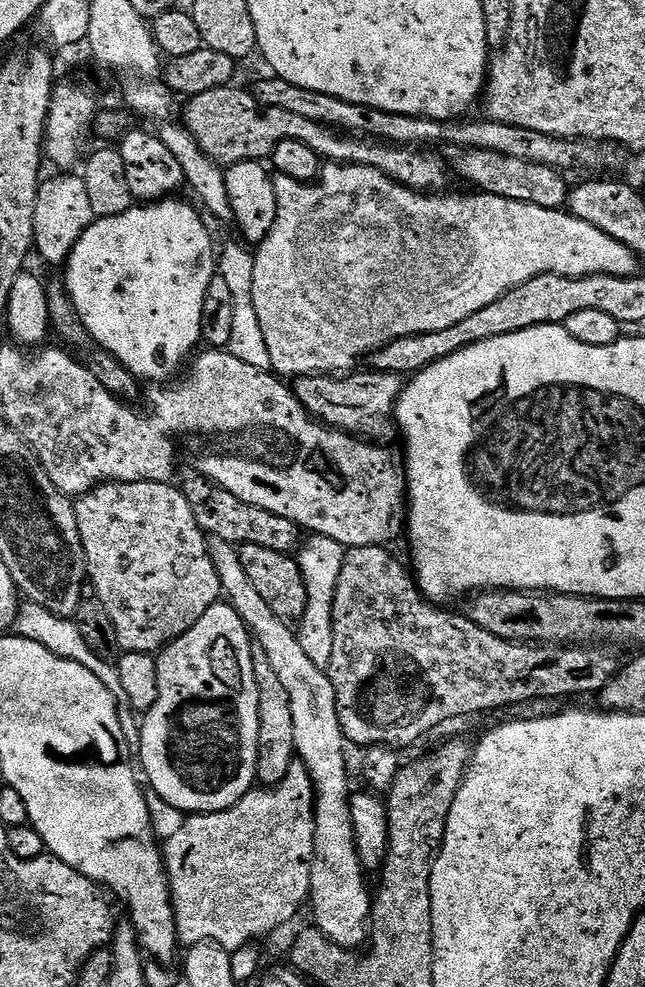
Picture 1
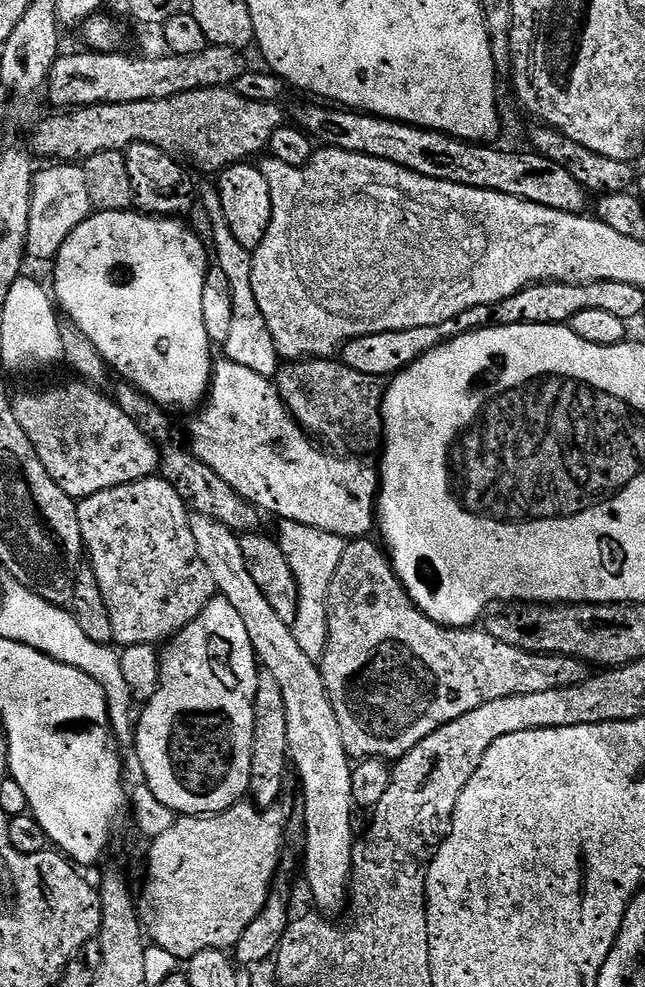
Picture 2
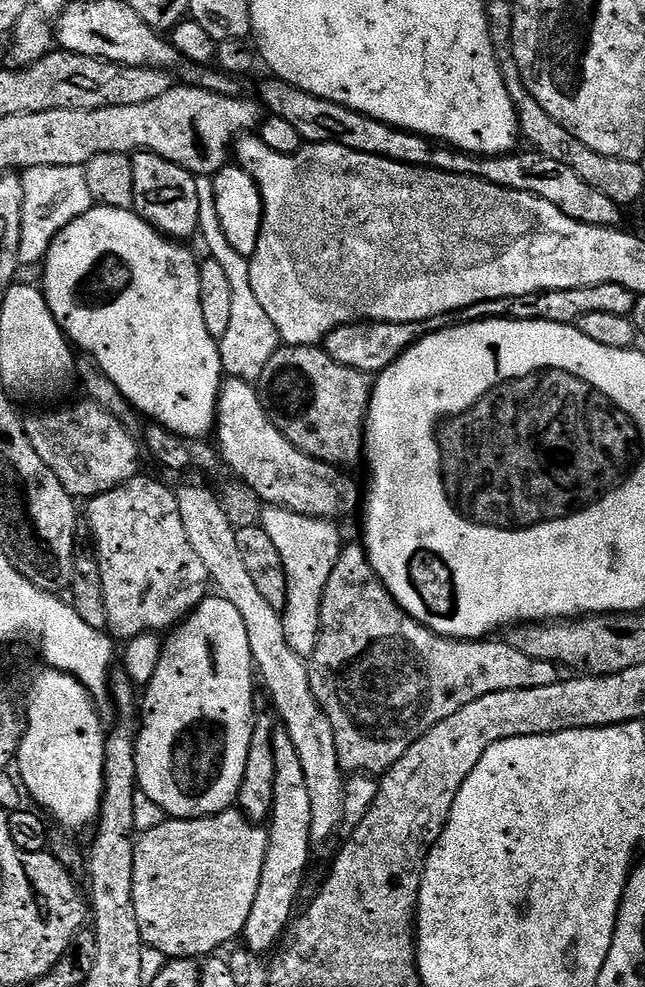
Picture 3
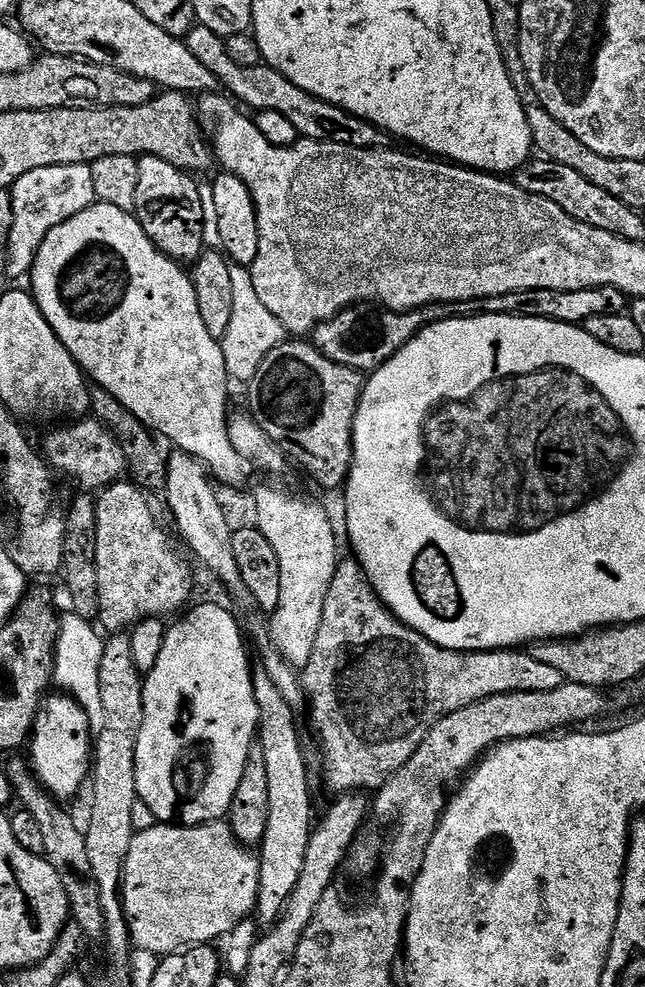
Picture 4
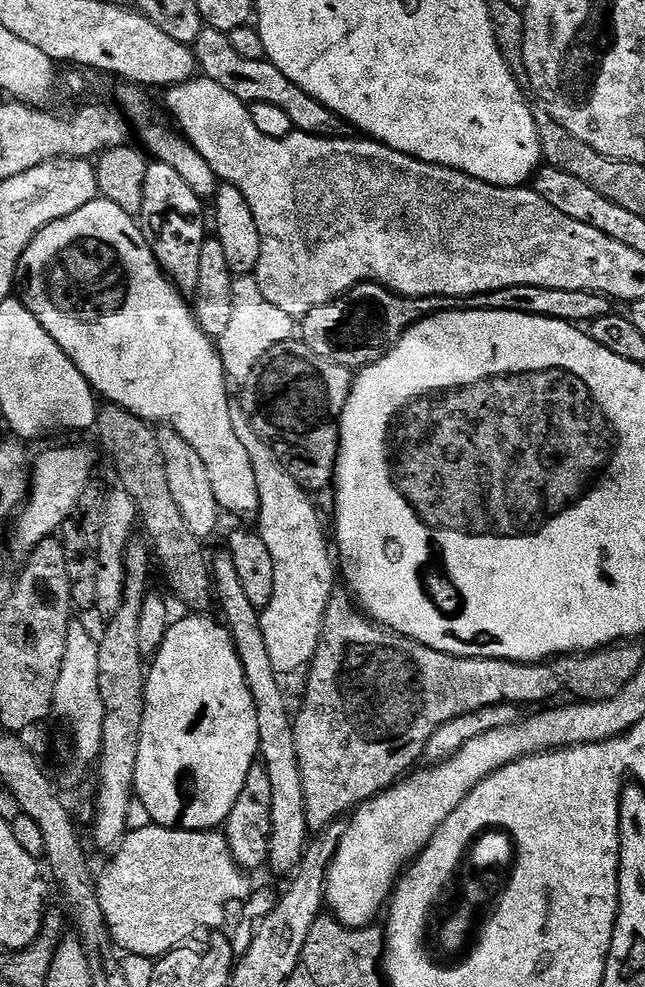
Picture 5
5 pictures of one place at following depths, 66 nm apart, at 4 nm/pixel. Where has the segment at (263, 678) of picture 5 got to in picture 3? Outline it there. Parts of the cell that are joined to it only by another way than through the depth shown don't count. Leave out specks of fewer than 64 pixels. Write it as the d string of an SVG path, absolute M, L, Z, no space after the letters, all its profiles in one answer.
M277 727L274 738L274 806L267 821L268 845L266 862L262 862L262 882L258 882L258 894L254 907L242 933L243 947L252 954L268 952L280 939L285 939L297 911L296 899L304 888L304 871L312 856L314 845L310 834L310 790L306 787L306 773L302 770L302 758L290 742L290 734Z

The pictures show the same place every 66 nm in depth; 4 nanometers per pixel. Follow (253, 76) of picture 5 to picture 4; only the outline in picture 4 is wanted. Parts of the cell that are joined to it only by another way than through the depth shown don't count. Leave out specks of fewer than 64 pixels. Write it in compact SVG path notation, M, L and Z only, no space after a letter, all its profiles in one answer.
M197 24L188 31L186 43L190 54L194 54L194 58L198 58L198 62L202 62L202 66L206 66L206 70L210 70L214 78L218 78L220 88L229 97L235 98L245 109L252 108L248 110L256 112L275 110L276 113L284 115L294 125L297 137L318 142L334 142L338 146L355 148L389 147L390 137L387 132L302 90L302 86L294 86L290 78L286 78L267 64L262 62L258 66L238 66L234 58L230 58L225 37L214 34L214 30L206 30L206 26Z

